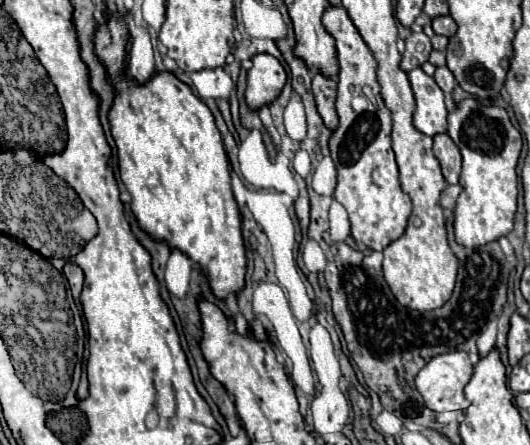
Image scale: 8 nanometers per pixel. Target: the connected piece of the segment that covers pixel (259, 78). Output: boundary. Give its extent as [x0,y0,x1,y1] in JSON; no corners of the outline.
[247,54,287,110]

